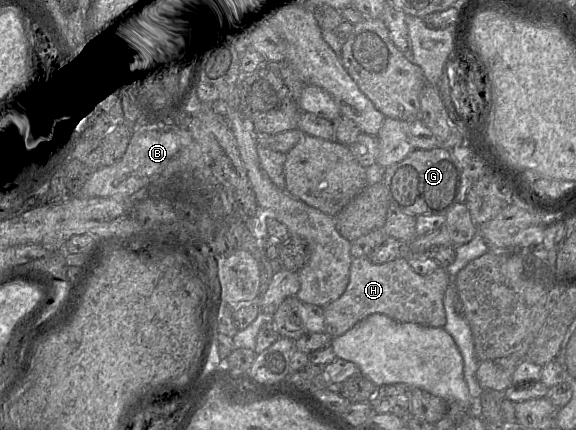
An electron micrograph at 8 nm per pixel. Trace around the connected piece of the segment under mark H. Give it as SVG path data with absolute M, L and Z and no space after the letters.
M368 257L353 258L345 292L336 301L323 307L325 333L336 338L372 314L384 314L398 322L444 327L446 314L443 299L451 283L452 278L445 268L419 275L411 267L408 258L383 264L375 264Z

